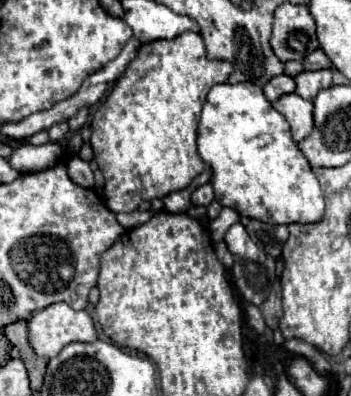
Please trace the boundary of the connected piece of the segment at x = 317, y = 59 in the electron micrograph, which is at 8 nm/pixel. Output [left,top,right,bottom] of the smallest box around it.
[304,50,330,70]

